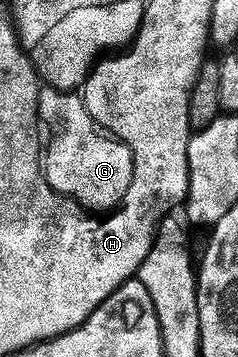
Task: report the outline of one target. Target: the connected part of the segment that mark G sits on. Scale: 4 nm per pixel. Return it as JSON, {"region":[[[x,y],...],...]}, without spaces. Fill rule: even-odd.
{"region":[[[48,85],[38,90],[38,120],[49,131],[49,141],[47,137],[43,153],[42,173],[48,183],[77,195],[87,205],[93,205],[97,213],[105,213],[117,207],[117,197],[126,194],[133,174],[132,163],[129,163],[129,155],[123,147],[99,137],[97,129],[93,127],[94,118],[79,105],[82,99],[76,92],[61,91]]]}

